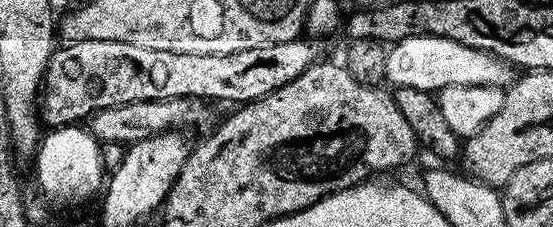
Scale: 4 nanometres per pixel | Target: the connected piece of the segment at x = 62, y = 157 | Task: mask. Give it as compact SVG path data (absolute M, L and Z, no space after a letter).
M67 126L47 131L38 145L37 160L36 179L42 192L51 201L63 200L66 204L78 204L88 199L98 187L98 191L103 187L102 150L99 141L85 127Z

